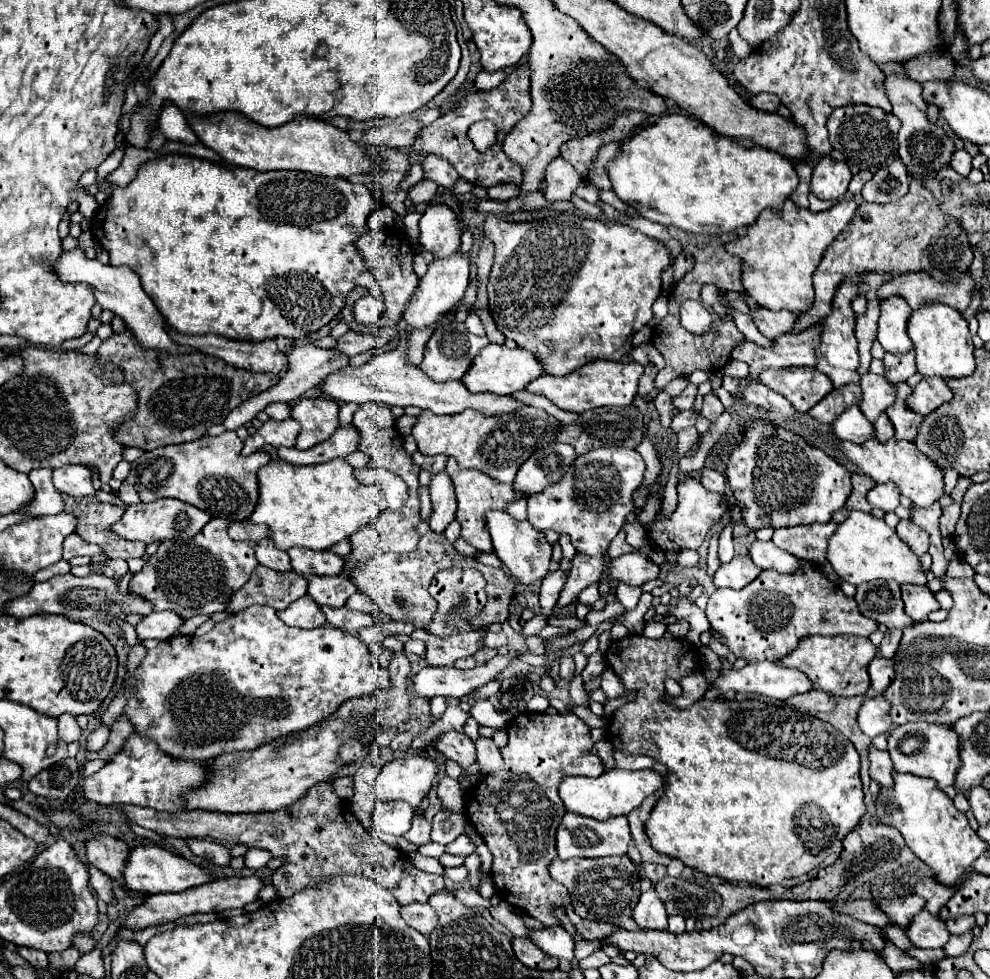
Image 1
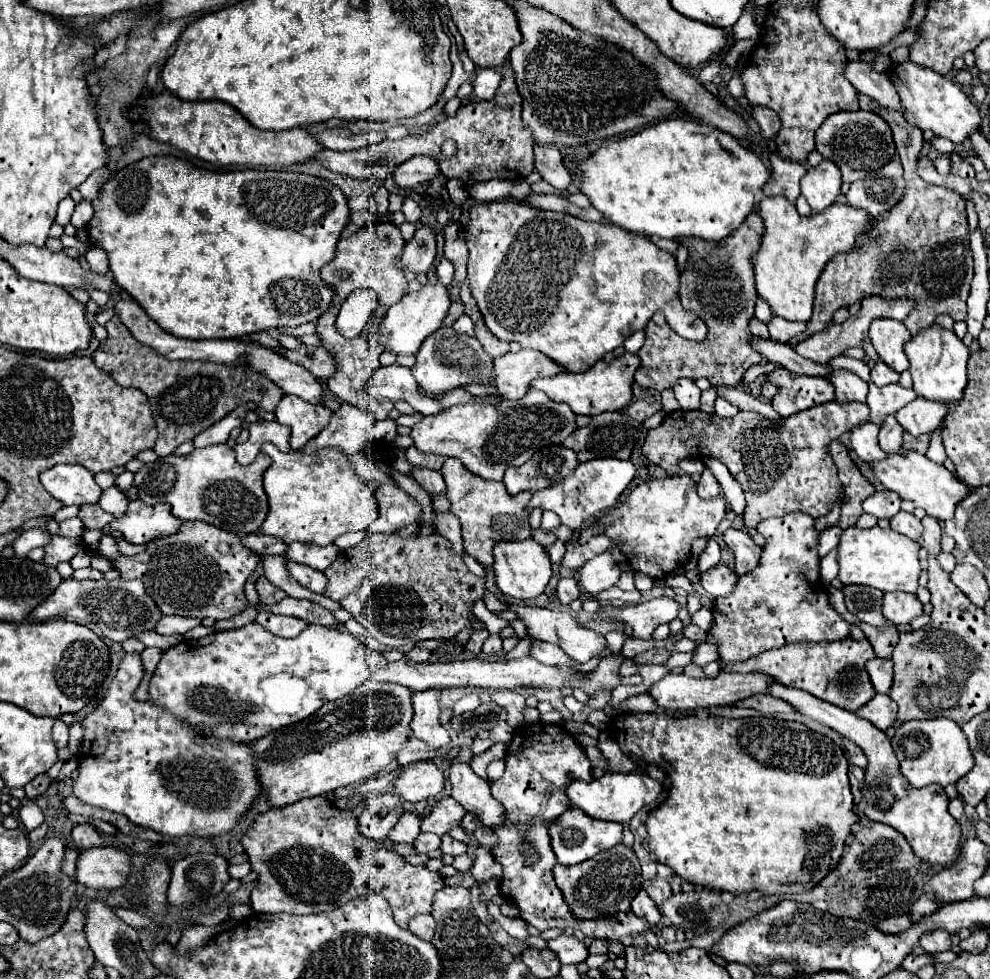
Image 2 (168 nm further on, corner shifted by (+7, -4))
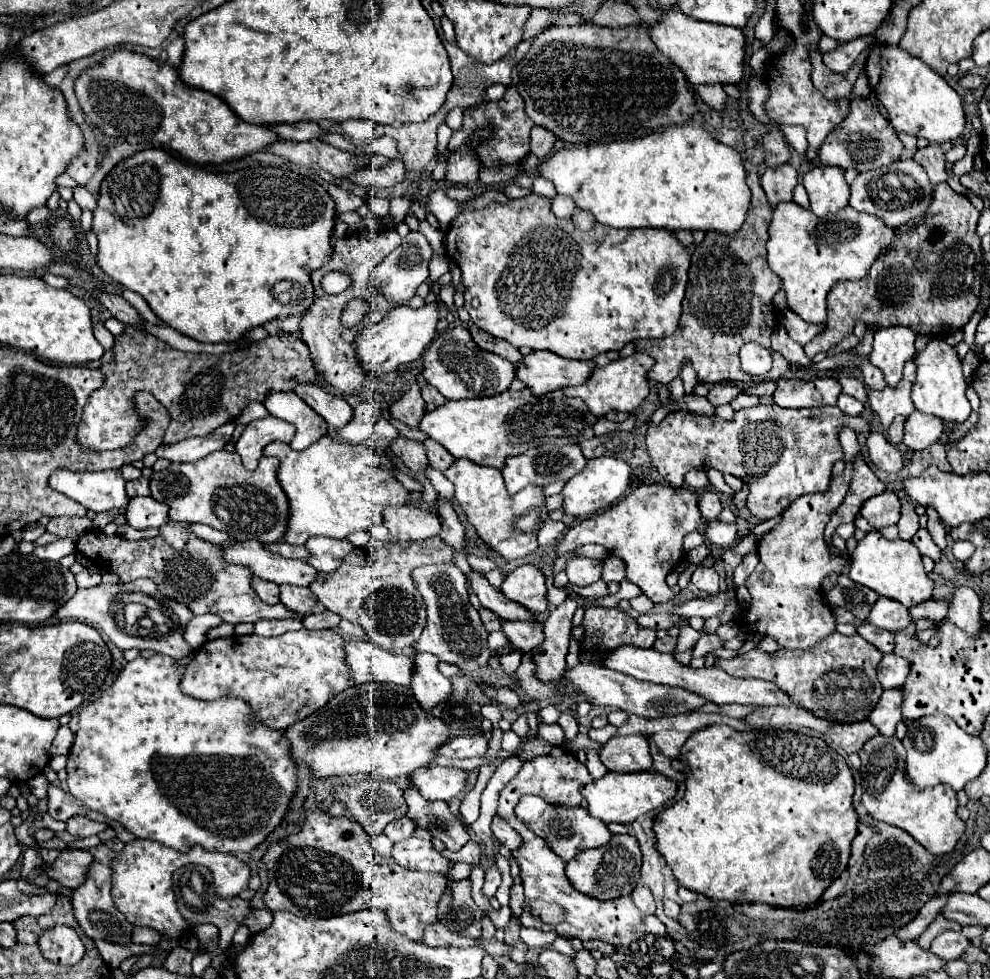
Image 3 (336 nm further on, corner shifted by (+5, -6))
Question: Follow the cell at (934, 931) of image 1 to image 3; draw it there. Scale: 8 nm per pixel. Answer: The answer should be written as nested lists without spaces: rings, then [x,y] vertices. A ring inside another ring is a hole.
[[[945,930],[931,942],[929,950],[933,954],[937,954],[939,958],[943,958],[943,960],[957,960],[969,948],[969,944],[971,942],[961,932]]]

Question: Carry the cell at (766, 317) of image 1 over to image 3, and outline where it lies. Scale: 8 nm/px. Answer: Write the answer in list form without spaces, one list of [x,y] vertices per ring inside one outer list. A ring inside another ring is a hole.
[[[785,310],[781,322],[783,322],[783,326],[787,328],[787,334],[789,334],[795,342],[799,342],[801,346],[805,346],[807,342],[811,342],[817,334],[821,334],[821,326],[819,326],[819,324],[805,322],[805,320],[801,320],[801,318],[799,318],[795,312],[791,312],[791,310]]]

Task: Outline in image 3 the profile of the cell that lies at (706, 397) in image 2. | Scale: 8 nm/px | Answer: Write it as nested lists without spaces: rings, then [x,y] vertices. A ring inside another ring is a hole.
[[[715,384],[711,390],[709,390],[709,394],[707,394],[707,398],[709,398],[709,402],[713,404],[713,406],[721,406],[721,404],[729,404],[737,394],[741,394],[743,390],[739,388],[739,386],[729,386],[729,384]]]

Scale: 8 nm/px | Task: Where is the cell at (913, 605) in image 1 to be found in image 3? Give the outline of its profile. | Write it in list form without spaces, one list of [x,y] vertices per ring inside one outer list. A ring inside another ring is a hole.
[[[879,598],[869,612],[869,622],[881,630],[901,632],[911,622],[911,616],[905,606],[899,606],[899,602],[891,602],[889,598]]]

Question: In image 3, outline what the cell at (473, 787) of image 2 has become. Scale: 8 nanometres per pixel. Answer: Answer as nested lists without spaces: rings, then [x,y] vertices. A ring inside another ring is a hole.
[[[495,816],[493,818],[493,824],[491,824],[491,832],[501,840],[501,844],[509,850],[517,850],[521,844],[523,844],[523,838],[507,824],[503,822],[503,818]]]

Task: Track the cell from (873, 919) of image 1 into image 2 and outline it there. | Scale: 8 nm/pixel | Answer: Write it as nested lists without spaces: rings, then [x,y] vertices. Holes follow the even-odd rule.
[[[901,914],[901,916],[889,916],[885,920],[879,920],[875,926],[887,934],[899,934],[911,926],[911,920],[907,914]]]

